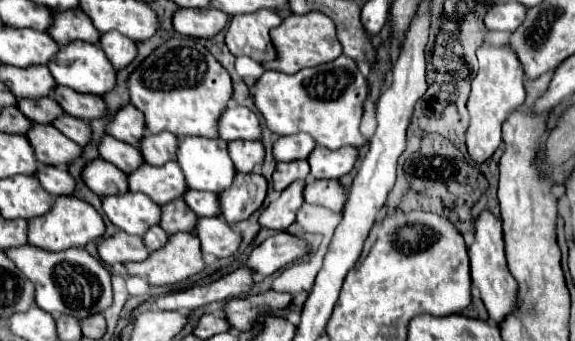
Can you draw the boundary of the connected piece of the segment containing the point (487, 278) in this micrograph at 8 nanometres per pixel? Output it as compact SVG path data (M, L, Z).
M484 211L476 219L476 241L468 247L470 253L470 269L472 269L472 283L480 289L480 297L488 309L490 319L496 323L502 323L512 311L518 309L516 293L518 293L518 283L510 275L508 265L506 265L506 255L504 255L504 239L502 239L502 225L500 221L490 213Z

